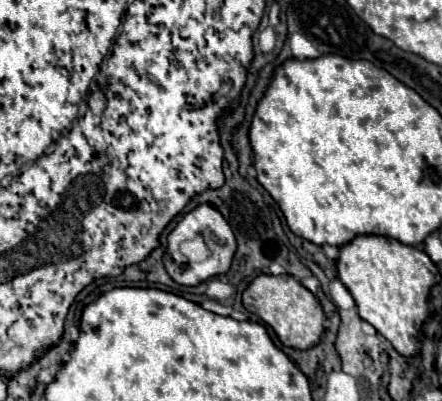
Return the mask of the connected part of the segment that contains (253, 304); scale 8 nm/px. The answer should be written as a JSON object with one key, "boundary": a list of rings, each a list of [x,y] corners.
{"boundary":[[[259,275],[251,281],[251,285],[243,293],[243,305],[247,311],[257,313],[267,325],[273,327],[279,341],[287,347],[295,349],[311,349],[319,343],[319,339],[325,333],[323,321],[325,313],[317,301],[317,297],[305,289],[299,281],[295,281],[291,275]]]}

